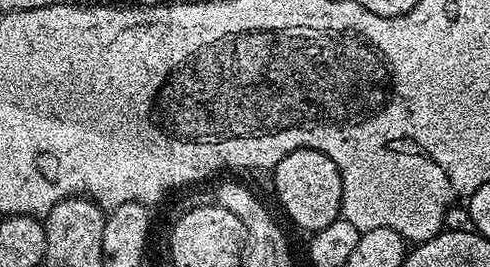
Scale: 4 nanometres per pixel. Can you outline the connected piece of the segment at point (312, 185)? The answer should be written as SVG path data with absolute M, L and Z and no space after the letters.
M300 147L287 157L277 162L277 168L271 176L272 182L277 182L277 195L285 206L285 211L305 230L312 233L323 229L323 225L331 225L342 214L341 174L331 161L321 151L310 147Z

